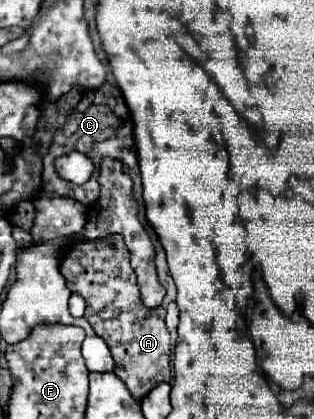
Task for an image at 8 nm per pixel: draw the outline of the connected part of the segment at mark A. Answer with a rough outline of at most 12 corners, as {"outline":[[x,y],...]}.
{"outline":[[123,236],[75,240],[67,288],[133,398],[171,382],[165,308],[141,306]]}

